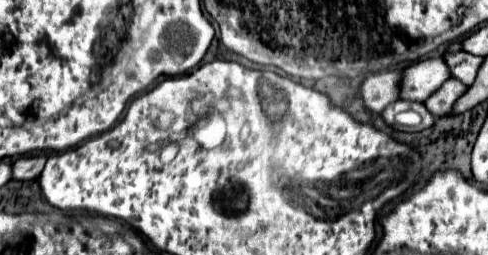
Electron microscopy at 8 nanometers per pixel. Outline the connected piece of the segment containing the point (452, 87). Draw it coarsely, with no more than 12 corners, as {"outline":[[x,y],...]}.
{"outline":[[449,79],[425,101],[437,117],[451,113],[469,85]]}

